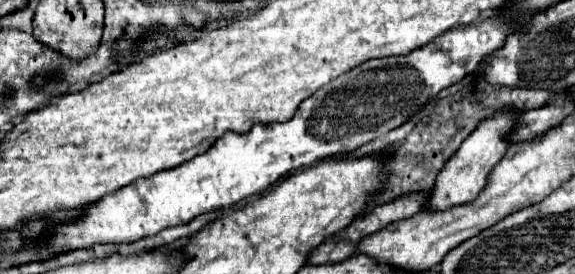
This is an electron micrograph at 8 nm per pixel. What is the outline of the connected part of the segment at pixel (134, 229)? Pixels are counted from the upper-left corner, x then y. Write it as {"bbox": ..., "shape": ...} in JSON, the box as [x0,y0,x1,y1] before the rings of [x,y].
{"bbox":[38,17,522,251],"shape":[[[486,17],[468,27],[446,31],[406,57],[366,61],[320,87],[314,97],[302,101],[290,121],[280,125],[254,125],[244,135],[224,133],[220,141],[200,157],[176,169],[156,173],[156,177],[134,181],[86,205],[76,219],[58,223],[50,237],[38,241],[38,247],[48,251],[76,251],[100,243],[134,243],[166,227],[188,223],[196,215],[230,207],[250,195],[260,195],[290,171],[310,167],[334,155],[352,153],[364,143],[404,125],[426,103],[434,101],[444,87],[462,81],[466,73],[478,71],[480,63],[504,45],[510,27],[520,25],[522,21],[514,23],[502,17]]]}

